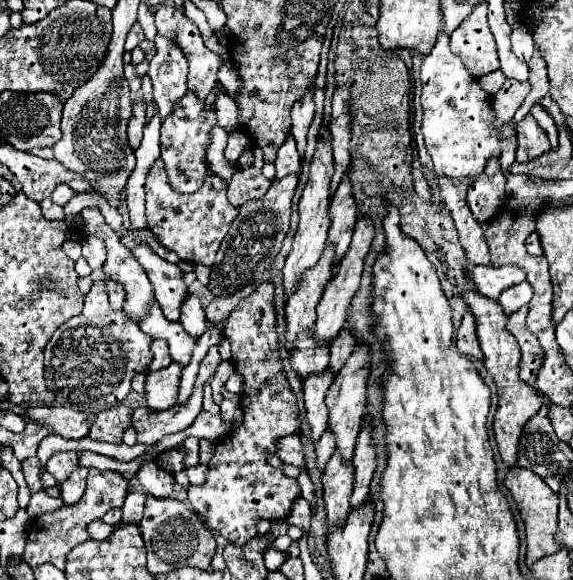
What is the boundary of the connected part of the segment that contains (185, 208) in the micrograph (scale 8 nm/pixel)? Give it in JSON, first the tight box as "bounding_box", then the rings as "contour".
{"bounding_box":[145,161,239,267],"contour":[[[155,161],[147,175],[145,183],[147,191],[147,221],[149,229],[157,239],[167,247],[169,251],[177,253],[179,259],[183,261],[193,261],[211,267],[215,263],[215,255],[219,251],[219,245],[223,237],[227,235],[233,219],[239,215],[239,209],[233,207],[227,199],[227,185],[223,179],[217,175],[209,175],[205,179],[205,185],[193,193],[193,195],[183,195],[177,193],[169,187],[163,161]]]}

